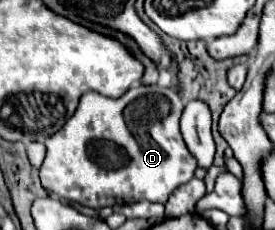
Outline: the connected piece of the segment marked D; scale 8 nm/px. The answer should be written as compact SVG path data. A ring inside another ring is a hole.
M135 83L117 99L109 99L99 93L83 95L75 115L65 123L61 131L45 141L47 155L39 173L43 187L59 197L83 203L85 207L93 209L103 209L107 205L113 207L119 201L141 199L147 199L151 203L165 203L175 187L187 183L197 169L197 161L195 157L191 157L191 151L183 143L179 131L183 109L185 105L179 93L159 85Z

